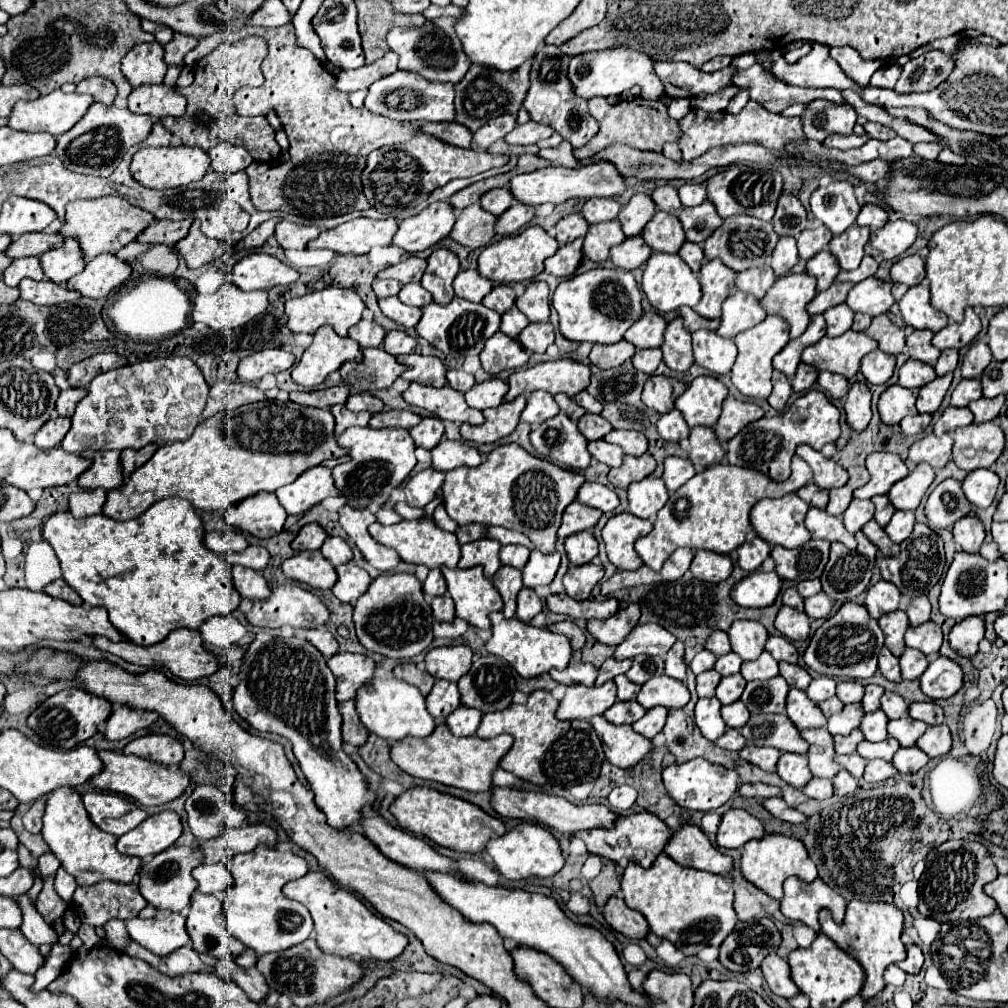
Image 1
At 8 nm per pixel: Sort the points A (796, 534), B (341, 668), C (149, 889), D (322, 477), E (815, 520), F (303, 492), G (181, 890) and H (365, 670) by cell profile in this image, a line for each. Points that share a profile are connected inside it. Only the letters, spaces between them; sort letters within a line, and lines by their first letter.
A
B H
C G
D F
E

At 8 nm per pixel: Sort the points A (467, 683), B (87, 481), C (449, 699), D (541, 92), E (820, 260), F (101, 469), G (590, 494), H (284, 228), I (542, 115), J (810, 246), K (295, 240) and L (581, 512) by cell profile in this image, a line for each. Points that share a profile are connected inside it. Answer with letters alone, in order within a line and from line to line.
A
B F
C
D I
E
G
H K
J
L

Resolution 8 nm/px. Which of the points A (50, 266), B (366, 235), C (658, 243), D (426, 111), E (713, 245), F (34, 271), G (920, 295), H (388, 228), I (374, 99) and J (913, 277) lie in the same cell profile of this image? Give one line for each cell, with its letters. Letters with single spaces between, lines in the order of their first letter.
A
B H
C
D I
E
F
G
J

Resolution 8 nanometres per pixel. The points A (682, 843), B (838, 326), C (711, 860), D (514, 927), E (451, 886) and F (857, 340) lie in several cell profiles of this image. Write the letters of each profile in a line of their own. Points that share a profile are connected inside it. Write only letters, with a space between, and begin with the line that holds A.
A C
B
D E
F

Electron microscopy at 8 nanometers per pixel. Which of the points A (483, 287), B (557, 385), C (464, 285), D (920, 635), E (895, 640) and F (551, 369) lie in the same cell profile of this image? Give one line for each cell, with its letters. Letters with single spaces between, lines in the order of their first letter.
A C
B F
D
E

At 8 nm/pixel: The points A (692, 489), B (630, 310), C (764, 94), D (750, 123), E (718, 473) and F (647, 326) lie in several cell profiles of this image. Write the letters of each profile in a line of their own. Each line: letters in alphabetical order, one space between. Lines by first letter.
A E
B
C
D
F

